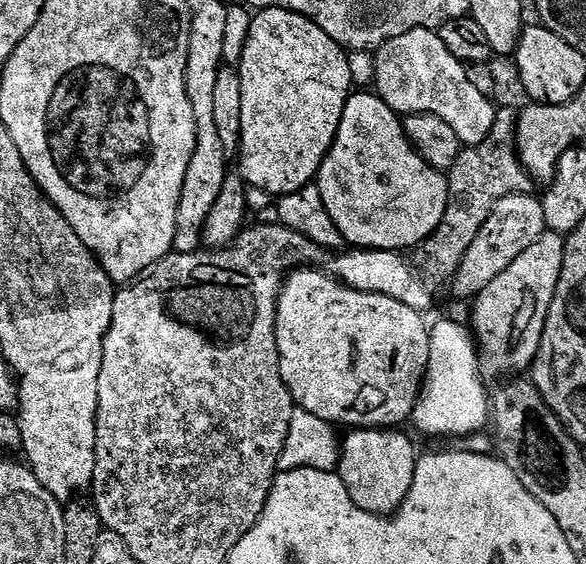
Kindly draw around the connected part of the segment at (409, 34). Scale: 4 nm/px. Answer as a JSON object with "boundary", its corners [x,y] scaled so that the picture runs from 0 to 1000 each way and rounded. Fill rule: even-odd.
{"boundary":[[[712,50],[683,60],[683,67],[660,71],[638,92],[637,154],[672,199],[744,202],[744,209],[758,209],[778,230],[778,245],[785,245],[790,259],[826,252],[833,230],[840,230],[845,179],[799,145],[795,115],[765,96],[765,82],[758,82],[746,55]]]}

